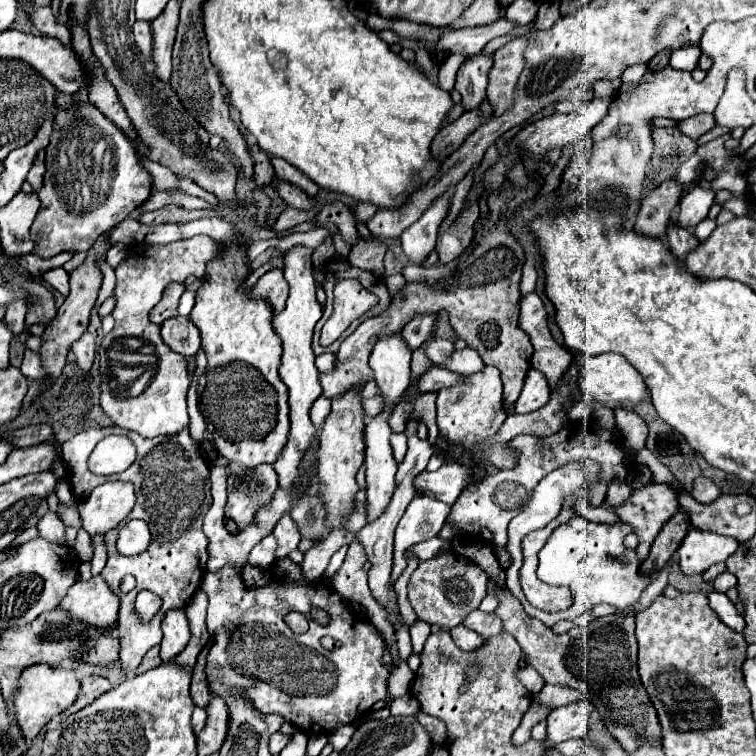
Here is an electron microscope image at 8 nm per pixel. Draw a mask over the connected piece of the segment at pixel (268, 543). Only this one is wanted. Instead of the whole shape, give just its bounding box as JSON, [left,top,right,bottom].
[249,536,277,568]

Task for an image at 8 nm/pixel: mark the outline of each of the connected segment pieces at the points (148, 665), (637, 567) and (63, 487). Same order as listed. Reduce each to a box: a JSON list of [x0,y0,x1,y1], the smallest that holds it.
[[135,646,161,674],[538,516,651,620],[55,480,79,504]]

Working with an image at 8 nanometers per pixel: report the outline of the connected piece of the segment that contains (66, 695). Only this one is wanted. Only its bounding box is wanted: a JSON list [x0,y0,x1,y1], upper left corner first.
[13,664,81,742]

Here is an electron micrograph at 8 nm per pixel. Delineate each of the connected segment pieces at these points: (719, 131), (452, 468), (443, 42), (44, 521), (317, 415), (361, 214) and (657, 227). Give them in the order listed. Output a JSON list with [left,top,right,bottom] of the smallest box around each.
[[697,126,731,146],[413,462,473,504],[435,18,535,56],[37,512,67,546],[311,396,331,428],[355,202,377,222],[635,178,685,238]]

